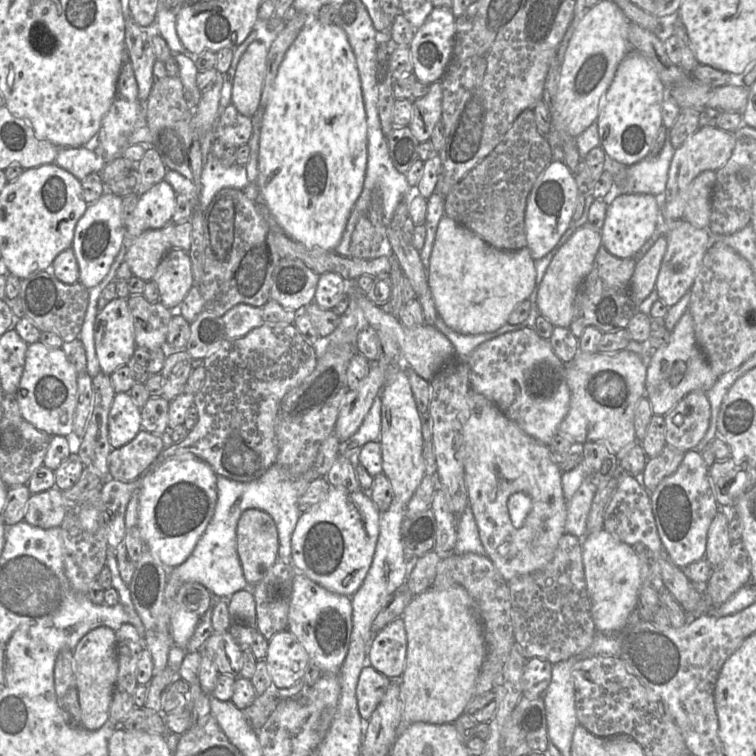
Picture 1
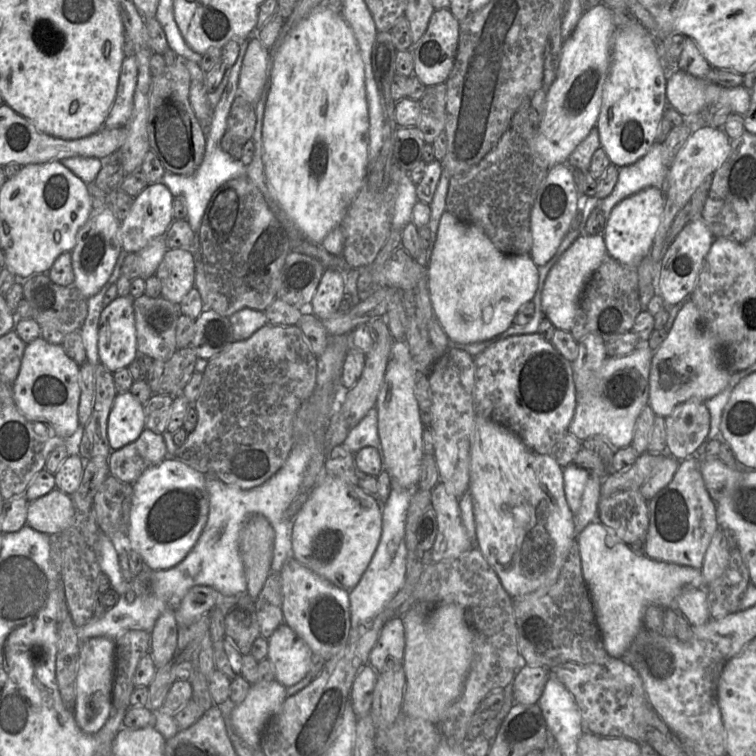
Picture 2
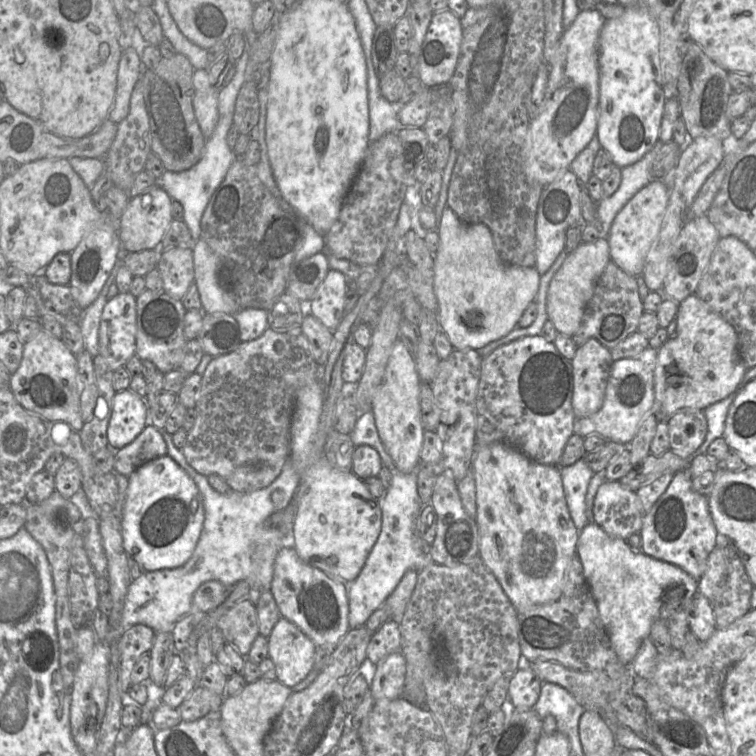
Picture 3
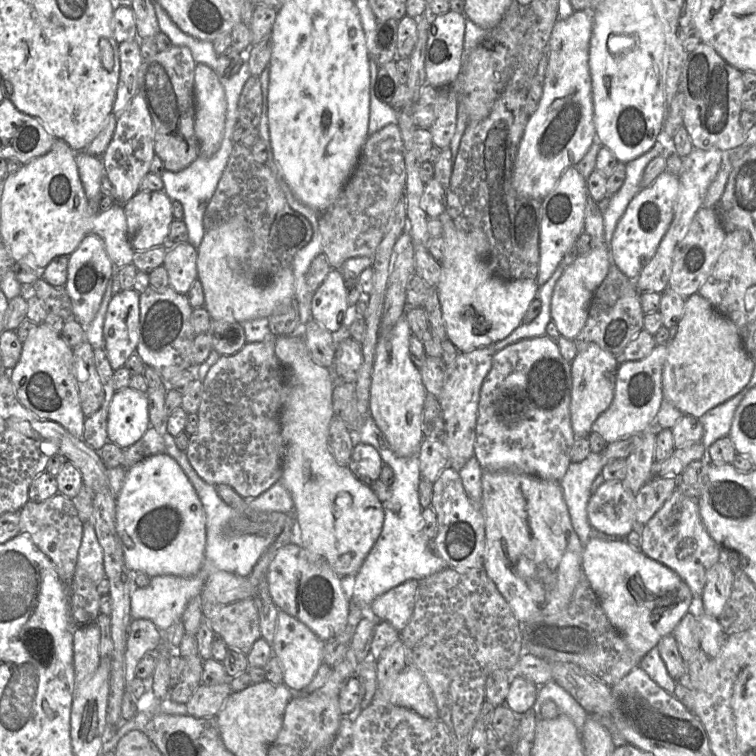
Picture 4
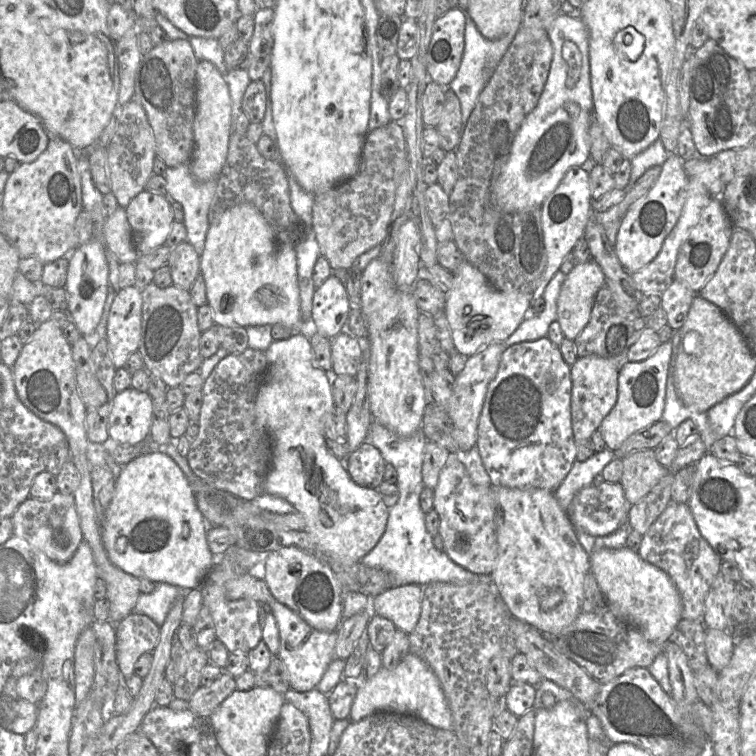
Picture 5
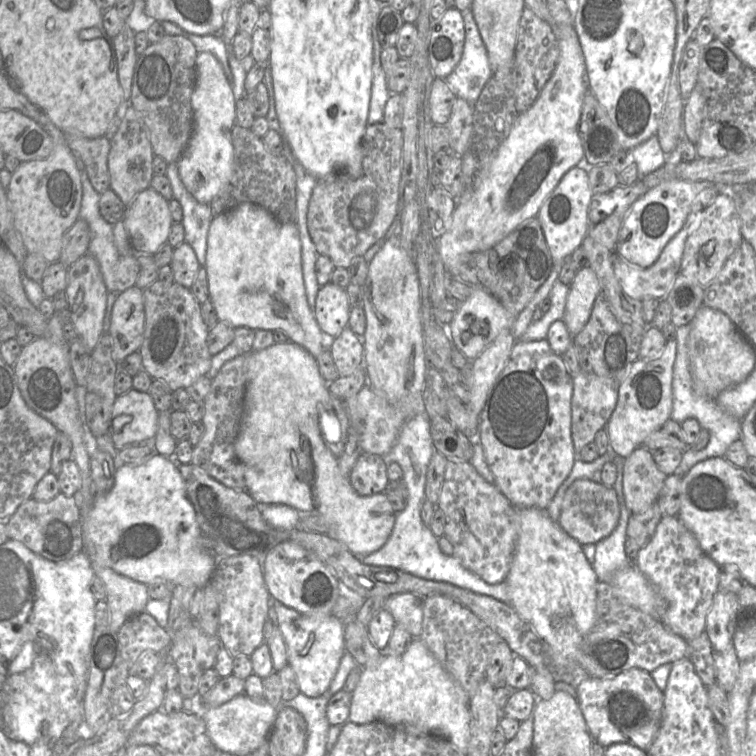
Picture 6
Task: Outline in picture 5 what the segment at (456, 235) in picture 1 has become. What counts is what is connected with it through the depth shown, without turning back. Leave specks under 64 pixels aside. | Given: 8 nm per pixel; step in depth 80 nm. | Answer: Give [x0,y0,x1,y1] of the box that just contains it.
[444,259,533,357]

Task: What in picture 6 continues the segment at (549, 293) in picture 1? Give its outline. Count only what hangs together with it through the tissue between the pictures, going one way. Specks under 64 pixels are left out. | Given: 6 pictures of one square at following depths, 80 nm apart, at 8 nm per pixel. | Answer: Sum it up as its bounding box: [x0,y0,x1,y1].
[562,266,600,337]

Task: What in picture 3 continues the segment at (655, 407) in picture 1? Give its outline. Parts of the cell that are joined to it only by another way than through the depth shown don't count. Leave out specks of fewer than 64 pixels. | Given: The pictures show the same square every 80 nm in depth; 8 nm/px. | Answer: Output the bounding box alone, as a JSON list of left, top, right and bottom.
[654,294,747,417]

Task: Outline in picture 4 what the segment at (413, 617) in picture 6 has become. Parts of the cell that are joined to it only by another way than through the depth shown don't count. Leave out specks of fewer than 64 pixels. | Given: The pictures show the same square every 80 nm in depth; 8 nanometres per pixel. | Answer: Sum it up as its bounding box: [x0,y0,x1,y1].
[369,580,418,632]

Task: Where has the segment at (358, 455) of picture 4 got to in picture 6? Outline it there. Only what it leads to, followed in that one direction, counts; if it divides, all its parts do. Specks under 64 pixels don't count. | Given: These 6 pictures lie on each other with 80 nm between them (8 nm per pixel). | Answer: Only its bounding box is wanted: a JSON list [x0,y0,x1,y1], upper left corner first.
[348,452,389,496]

